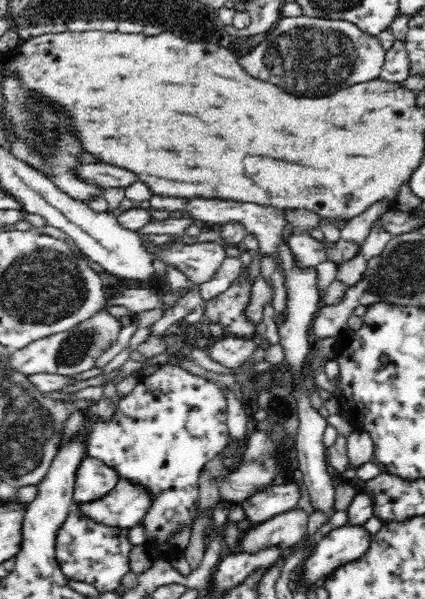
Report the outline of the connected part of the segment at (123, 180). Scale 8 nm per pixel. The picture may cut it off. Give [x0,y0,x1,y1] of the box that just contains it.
[69,162,135,189]

